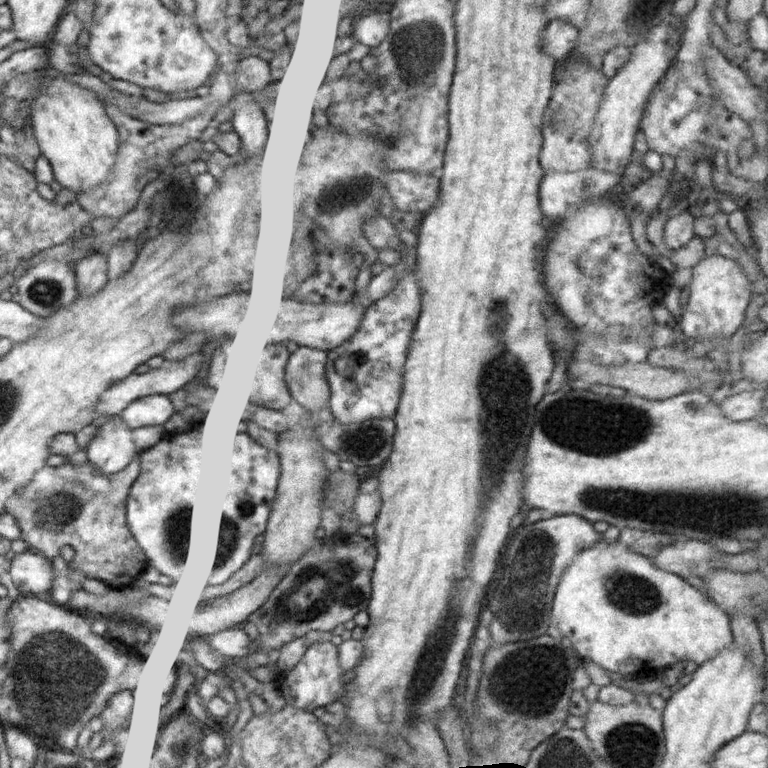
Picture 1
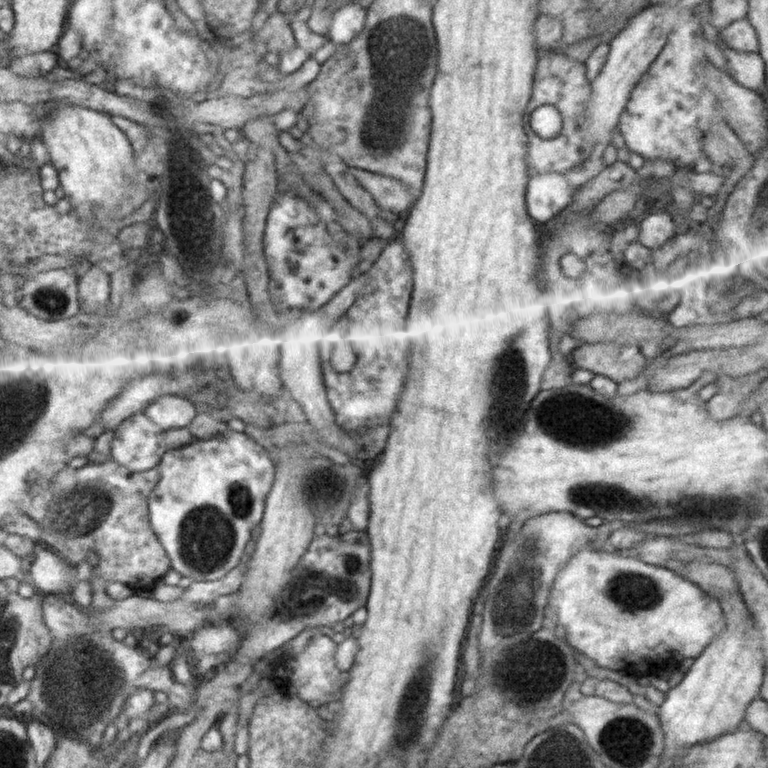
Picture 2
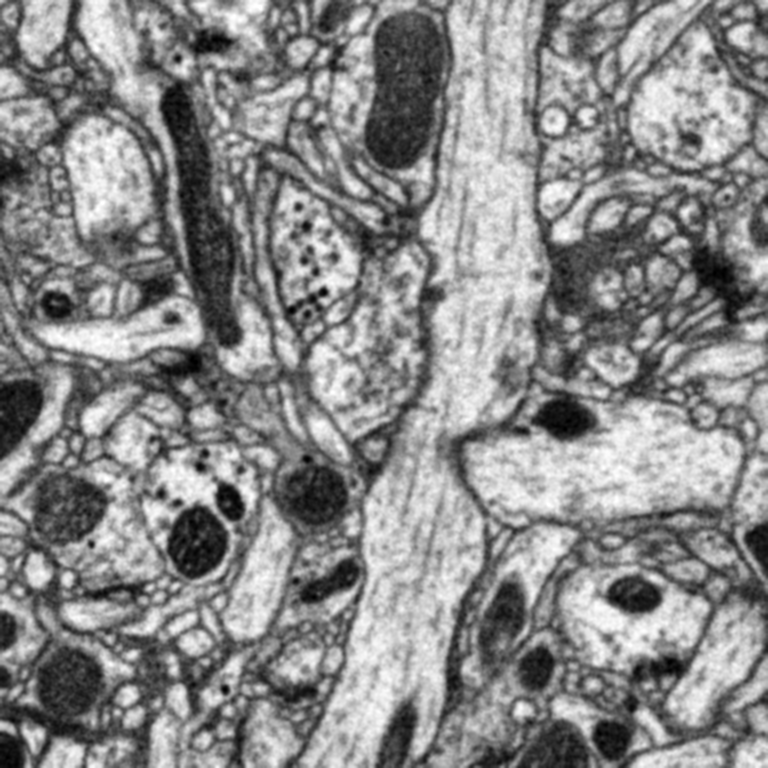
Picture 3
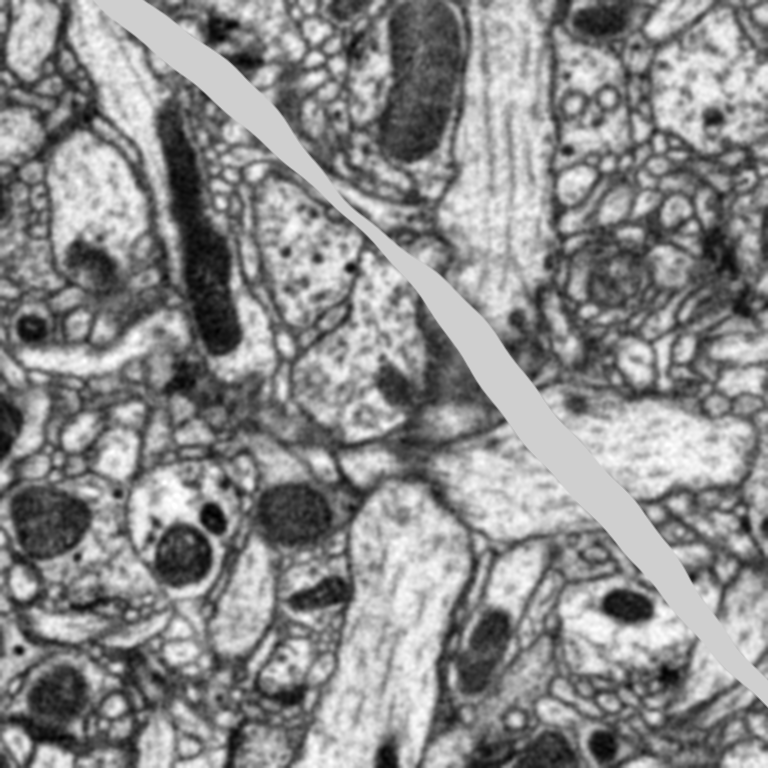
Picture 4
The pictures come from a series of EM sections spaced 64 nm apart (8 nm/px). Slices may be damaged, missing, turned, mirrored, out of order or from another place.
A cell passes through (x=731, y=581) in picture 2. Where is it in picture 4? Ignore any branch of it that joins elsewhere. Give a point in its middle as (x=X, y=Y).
(x=695, y=556)

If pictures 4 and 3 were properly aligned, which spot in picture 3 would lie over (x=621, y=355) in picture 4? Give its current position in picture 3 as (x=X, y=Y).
(x=608, y=367)

